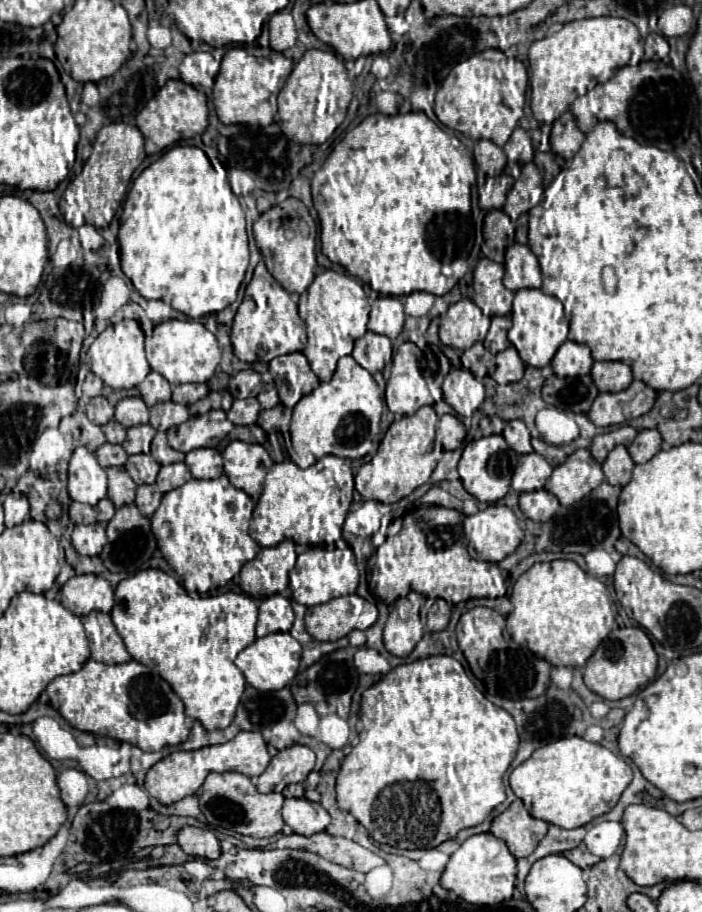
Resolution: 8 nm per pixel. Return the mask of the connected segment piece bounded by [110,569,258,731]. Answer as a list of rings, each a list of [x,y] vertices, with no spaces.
[[[144,569],[120,581],[114,601],[110,615],[132,659],[154,669],[172,685],[184,701],[188,717],[200,721],[208,731],[226,729],[246,687],[234,659],[256,639],[256,601],[242,593],[194,598],[160,569]]]

